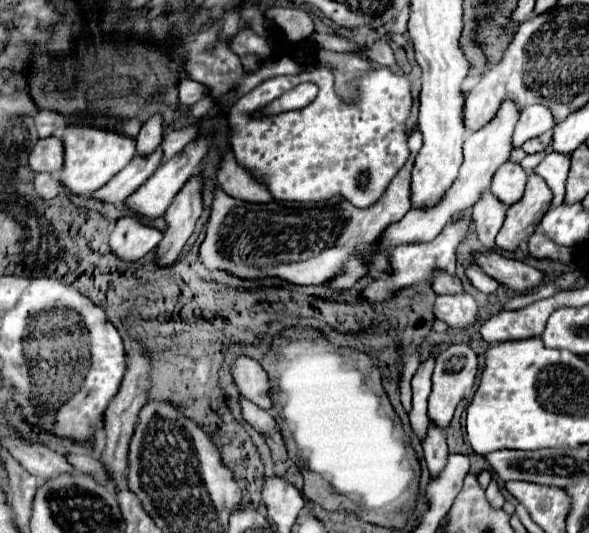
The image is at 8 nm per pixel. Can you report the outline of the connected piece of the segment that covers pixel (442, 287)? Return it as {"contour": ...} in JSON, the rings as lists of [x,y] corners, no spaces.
{"contour":[[[433,270],[433,276],[431,276],[431,288],[435,294],[455,294],[455,292],[463,292],[463,286],[461,286],[461,280],[447,274],[447,272],[437,272]]]}

